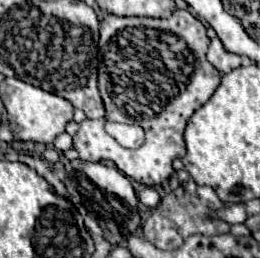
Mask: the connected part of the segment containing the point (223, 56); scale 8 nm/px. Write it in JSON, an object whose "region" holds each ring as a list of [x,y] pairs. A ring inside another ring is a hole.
{"region":[[[213,38],[211,44],[209,44],[209,50],[207,50],[207,60],[221,72],[221,74],[227,74],[231,72],[233,68],[237,68],[241,64],[241,56],[237,54],[231,54],[223,48],[221,40],[219,38]]]}

